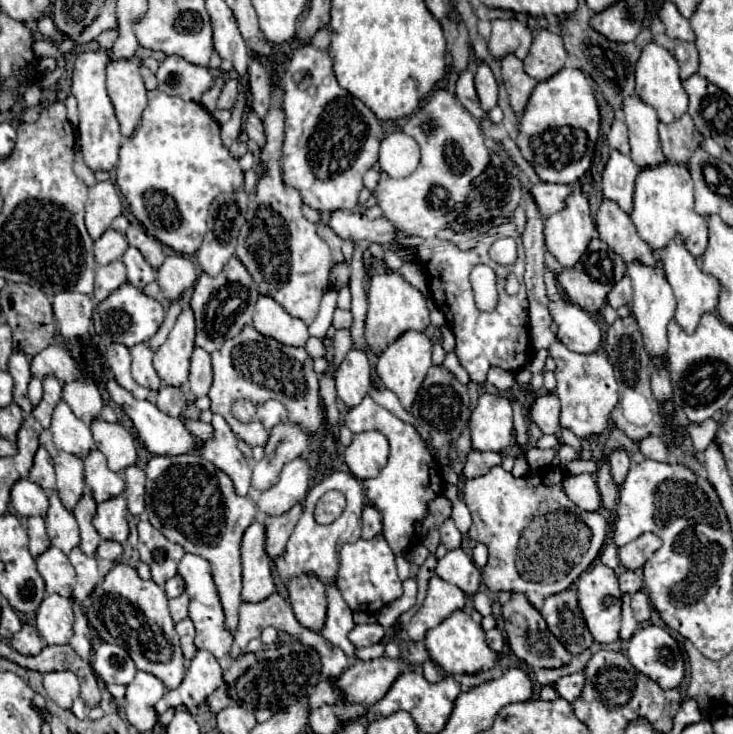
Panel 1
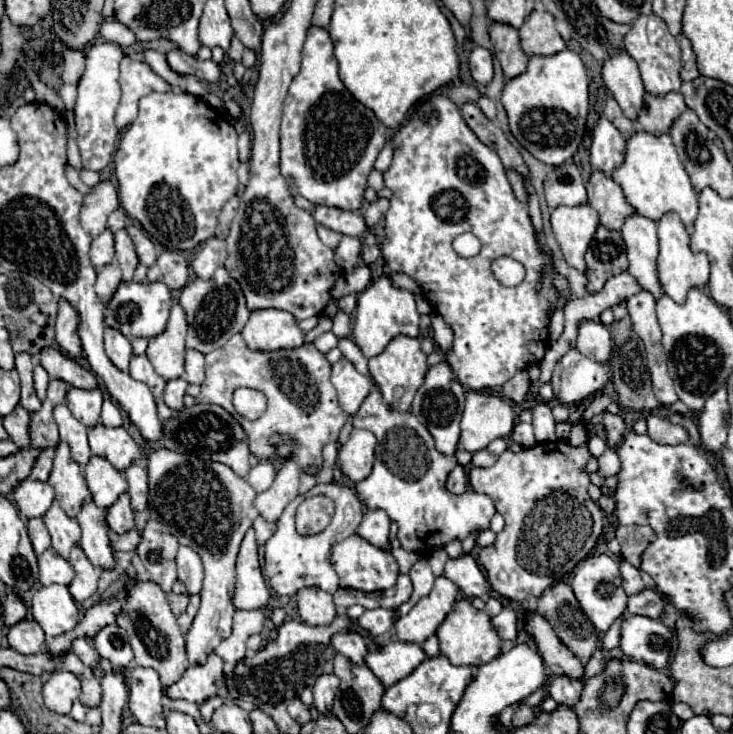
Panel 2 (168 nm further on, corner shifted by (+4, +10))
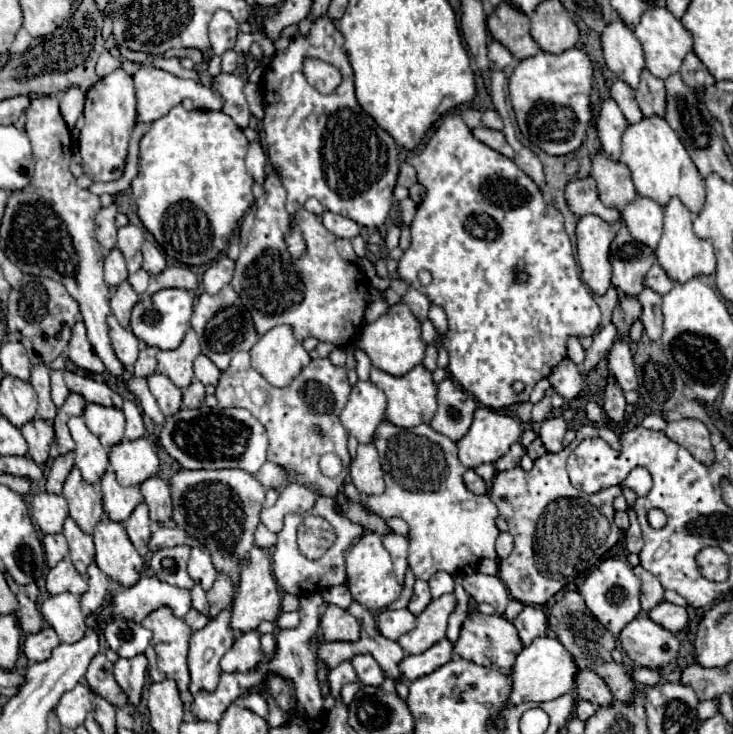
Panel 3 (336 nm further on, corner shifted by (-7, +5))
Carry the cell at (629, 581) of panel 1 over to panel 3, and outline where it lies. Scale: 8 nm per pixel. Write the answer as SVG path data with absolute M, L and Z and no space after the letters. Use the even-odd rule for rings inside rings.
M634 567L634 573L640 577L640 601L642 601L642 609L648 611L652 609L654 605L658 605L660 601L664 601L662 593L664 593L664 587L660 585L660 581L656 577L652 577L652 573L648 573L644 567Z

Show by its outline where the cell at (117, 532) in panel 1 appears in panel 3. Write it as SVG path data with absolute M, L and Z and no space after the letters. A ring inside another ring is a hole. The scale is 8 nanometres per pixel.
M140 503L134 511L132 517L128 517L128 521L124 521L126 533L130 537L130 541L134 543L134 547L140 553L146 553L146 545L150 539L150 519L148 519L148 505Z

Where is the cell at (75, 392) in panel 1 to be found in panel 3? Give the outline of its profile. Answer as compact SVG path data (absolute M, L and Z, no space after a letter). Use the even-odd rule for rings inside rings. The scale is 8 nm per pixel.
M88 403L82 417L104 447L112 447L124 439L124 413L120 409Z

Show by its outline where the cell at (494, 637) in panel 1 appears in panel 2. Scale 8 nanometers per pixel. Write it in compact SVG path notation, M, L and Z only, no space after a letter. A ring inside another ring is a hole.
M503 608L501 614L497 614L493 618L493 626L497 630L497 634L503 638L503 640L515 640L517 638L517 614L513 608Z

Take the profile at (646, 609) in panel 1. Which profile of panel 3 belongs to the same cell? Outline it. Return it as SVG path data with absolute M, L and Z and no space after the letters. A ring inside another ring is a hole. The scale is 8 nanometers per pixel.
M662 601L654 609L650 609L648 617L652 621L656 621L658 625L662 625L664 629L672 631L672 633L678 633L678 631L682 631L688 625L688 613L686 613L686 609L678 607L678 605L672 605L668 601Z

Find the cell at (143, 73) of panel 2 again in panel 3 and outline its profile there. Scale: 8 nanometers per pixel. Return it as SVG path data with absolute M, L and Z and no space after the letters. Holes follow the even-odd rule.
M142 65L134 73L134 87L136 87L136 99L138 99L138 105L136 105L136 121L138 123L152 123L152 121L160 119L174 105L182 103L186 97L190 97L194 101L194 107L196 109L204 109L204 111L220 111L222 109L222 103L224 103L222 97L216 95L210 87L200 85L200 83L192 81L192 79L174 77L172 73L162 71L162 69L156 69L152 65Z

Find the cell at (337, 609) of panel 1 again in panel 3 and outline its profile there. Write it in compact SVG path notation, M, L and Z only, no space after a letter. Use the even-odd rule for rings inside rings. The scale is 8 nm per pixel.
M354 655L350 661L352 661L358 681L362 685L378 687L384 681L384 673L382 673L380 665L376 665L376 659L372 655Z

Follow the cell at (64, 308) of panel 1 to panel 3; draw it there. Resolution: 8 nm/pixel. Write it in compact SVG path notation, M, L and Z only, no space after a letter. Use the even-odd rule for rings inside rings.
M78 321L74 327L72 327L72 337L70 337L70 343L68 343L68 357L82 369L86 371L92 371L92 373L100 373L104 371L104 365L102 361L96 357L92 345L88 343L88 337L86 337L86 327L82 321Z

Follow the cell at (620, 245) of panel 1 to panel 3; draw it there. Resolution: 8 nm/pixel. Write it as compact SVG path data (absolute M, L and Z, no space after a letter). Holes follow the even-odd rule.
M602 151L592 159L592 173L598 185L600 201L612 209L624 211L628 201L636 199L630 171L622 163L610 161Z

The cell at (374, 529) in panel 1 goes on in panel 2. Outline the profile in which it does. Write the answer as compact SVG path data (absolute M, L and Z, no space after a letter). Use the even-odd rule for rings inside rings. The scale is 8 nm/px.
M373 510L373 512L365 512L363 522L357 528L357 534L361 538L365 538L367 542L371 542L373 546L389 552L391 550L389 526L391 526L389 516L385 512L381 512L381 510Z

